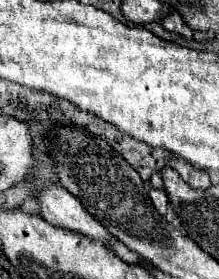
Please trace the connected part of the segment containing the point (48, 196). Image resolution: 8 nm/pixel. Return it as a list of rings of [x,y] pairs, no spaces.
[[[52,186],[48,190],[42,190],[36,194],[36,200],[40,202],[40,212],[46,218],[46,222],[74,230],[86,238],[100,240],[100,242],[114,242],[112,234],[106,226],[102,226],[98,220],[94,220],[88,210],[82,206],[82,202],[70,194],[62,186]]]

